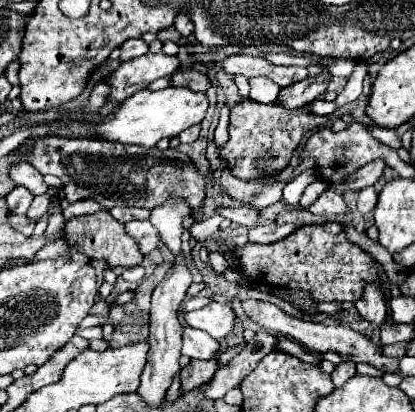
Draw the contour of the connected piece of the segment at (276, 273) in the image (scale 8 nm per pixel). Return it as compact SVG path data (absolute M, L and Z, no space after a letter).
M331 221L331 223L323 223L323 225L307 225L307 227L299 227L297 231L293 231L289 237L285 237L285 239L281 239L281 241L277 241L277 243L269 243L269 245L257 245L257 243L247 243L245 247L237 247L237 249L231 249L235 255L237 255L237 259L239 259L239 269L241 269L241 273L243 275L247 275L249 279L251 279L251 283L267 283L267 285L275 285L275 287L285 287L285 289L301 289L301 291L309 291L311 293L311 297L315 299L317 302L329 302L329 301L339 301L343 302L351 302L355 303L359 297L361 297L361 293L363 293L363 285L367 283L367 281L375 281L381 285L381 289L385 293L385 298L387 298L387 293L385 289L384 283L380 280L379 275L377 275L377 267L375 267L375 263L373 263L373 259L371 259L371 255L369 253L365 253L359 245L355 245L355 243L351 243L349 239L347 239L347 235L345 235L345 229L343 229L343 225L341 223L335 223L335 221Z

